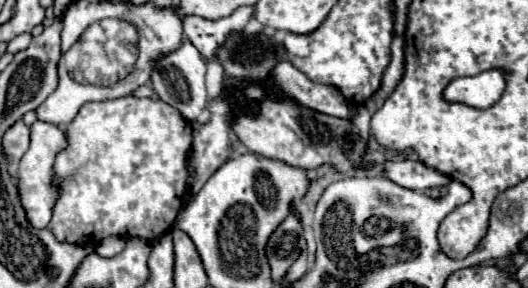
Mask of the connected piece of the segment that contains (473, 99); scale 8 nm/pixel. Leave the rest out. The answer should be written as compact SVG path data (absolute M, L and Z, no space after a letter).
M486 70L486 78L458 78L446 86L446 100L462 102L474 108L490 108L504 92L506 78L504 70Z

